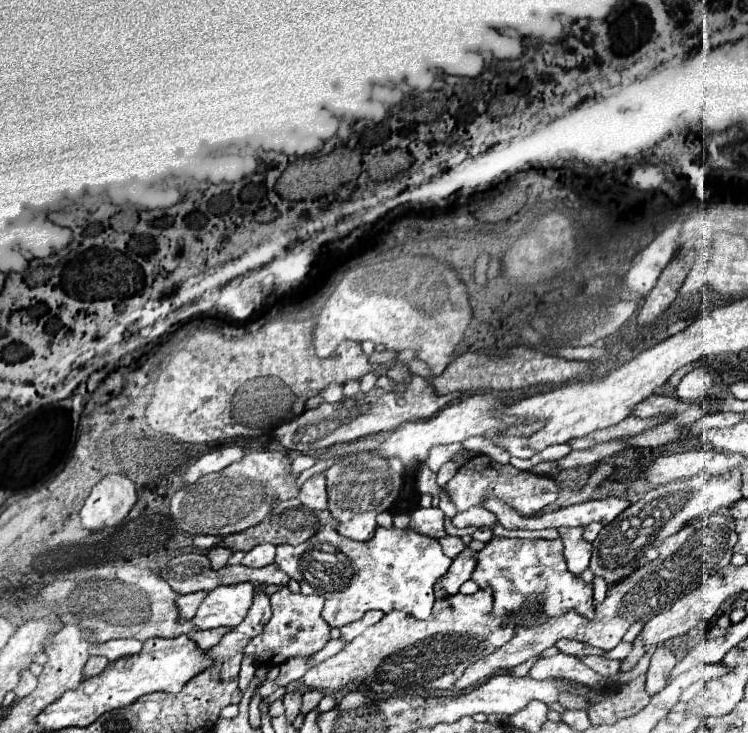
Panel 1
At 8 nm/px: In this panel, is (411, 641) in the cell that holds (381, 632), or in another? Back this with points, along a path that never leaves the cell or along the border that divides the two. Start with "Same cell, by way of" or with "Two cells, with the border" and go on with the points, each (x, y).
Same cell, by way of (389, 620)

